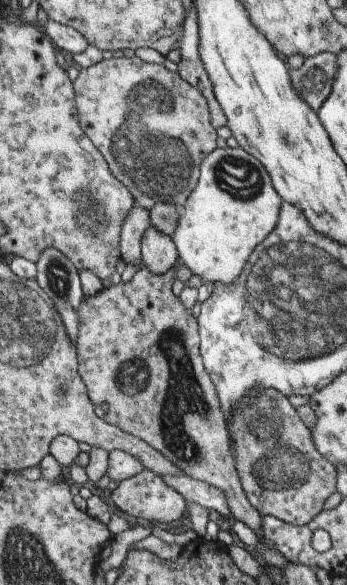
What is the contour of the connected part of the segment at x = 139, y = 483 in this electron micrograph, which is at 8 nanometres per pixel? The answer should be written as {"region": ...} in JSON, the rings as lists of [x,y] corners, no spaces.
{"region":[[[144,468],[132,478],[121,480],[118,487],[112,492],[108,492],[108,500],[115,505],[118,510],[126,513],[133,520],[138,518],[147,521],[147,524],[166,526],[168,523],[178,521],[183,515],[185,507],[185,498],[169,487],[163,477]]]}

